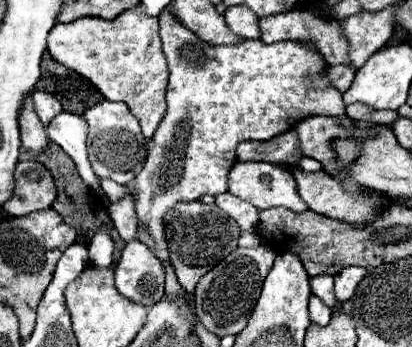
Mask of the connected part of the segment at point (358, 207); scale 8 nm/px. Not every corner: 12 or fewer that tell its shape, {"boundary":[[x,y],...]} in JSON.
{"boundary":[[292,169],[308,209],[346,223],[370,223],[380,195],[354,197],[328,173]]}

